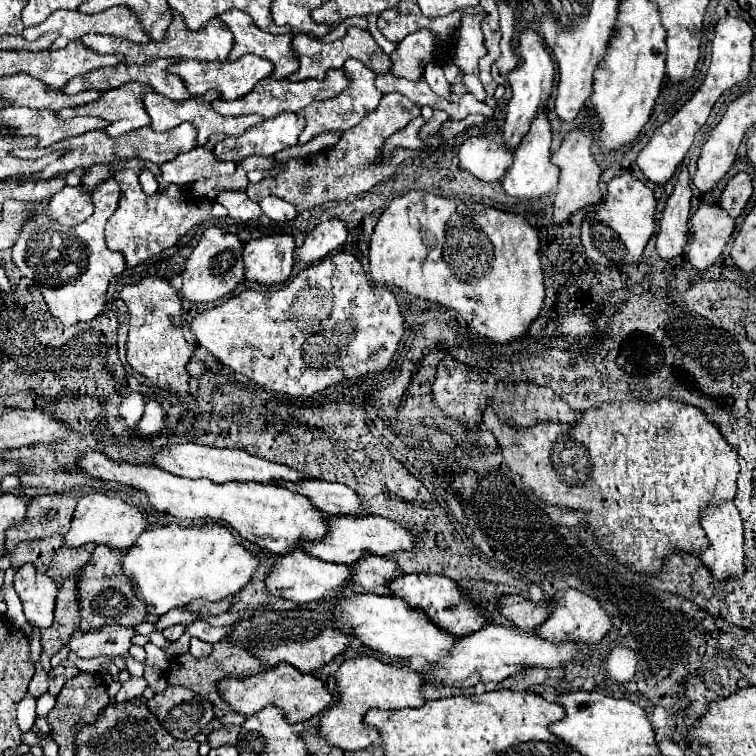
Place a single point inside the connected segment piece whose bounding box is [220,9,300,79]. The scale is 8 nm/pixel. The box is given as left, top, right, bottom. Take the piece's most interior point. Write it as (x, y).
(248, 38)

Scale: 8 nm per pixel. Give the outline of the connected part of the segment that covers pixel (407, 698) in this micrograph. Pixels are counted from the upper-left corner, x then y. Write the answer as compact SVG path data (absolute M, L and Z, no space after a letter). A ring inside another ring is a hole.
M360 655L344 661L334 673L338 685L338 701L322 715L316 733L324 737L332 747L342 751L360 751L370 745L378 745L378 733L364 727L362 719L368 709L404 709L422 707L422 677L410 667L396 667L382 663L370 655Z

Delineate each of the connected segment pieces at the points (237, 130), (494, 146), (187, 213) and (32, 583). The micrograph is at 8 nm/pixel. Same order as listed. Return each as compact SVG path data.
M146 93L144 95L144 107L148 111L148 115L152 117L152 129L154 131L168 131L172 127L178 127L180 123L188 121L188 123L194 123L194 127L198 129L198 145L204 145L208 141L208 137L212 133L226 133L226 135L242 135L244 131L248 131L250 127L258 125L264 121L264 117L260 115L240 115L240 117L224 117L220 113L214 111L214 107L210 105L210 101L204 101L202 97L192 97L188 101L172 101L164 95L158 95L158 93Z
M496 133L496 135L492 135L492 139L488 139L488 137L470 137L470 139L466 139L458 147L458 157L460 157L460 167L464 171L468 171L470 175L474 175L476 179L480 179L484 183L496 183L506 173L506 167L510 167L512 151L502 143L502 135Z
M130 158L114 163L114 179L120 183L122 199L118 201L118 209L106 223L106 245L110 251L118 251L126 259L126 267L136 267L142 261L150 259L152 255L162 253L164 249L172 247L190 227L200 225L208 217L226 217L227 209L217 202L206 199L194 199L190 193L184 193L176 185L170 185L166 190L154 195L146 195L140 187L138 176L143 169L156 172L160 169L154 163L138 158Z
M22 565L14 575L14 589L22 601L28 623L38 629L50 627L54 599L58 595L54 581L44 573L38 573L34 565Z

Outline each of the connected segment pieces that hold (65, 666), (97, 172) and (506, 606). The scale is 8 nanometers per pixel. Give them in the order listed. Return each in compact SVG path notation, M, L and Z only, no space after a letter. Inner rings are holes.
M64 661L60 663L58 667L54 667L50 673L48 673L48 693L50 695L58 695L60 689L64 687L64 683L70 679L70 677L76 677L80 671L70 663L70 661Z
M96 165L92 167L84 177L82 177L82 185L88 187L88 191L92 191L92 187L96 187L100 181L110 179L110 165Z
M502 595L498 599L500 613L518 629L534 631L548 617L548 603L532 603L520 595Z

